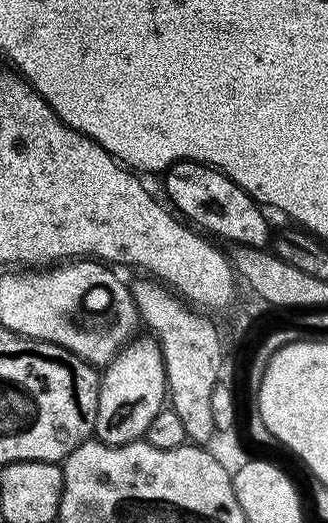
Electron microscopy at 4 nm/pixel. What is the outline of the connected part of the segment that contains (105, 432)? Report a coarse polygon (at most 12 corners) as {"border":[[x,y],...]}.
{"border":[[134,338],[104,368],[93,435],[144,440],[167,403],[156,338]]}

